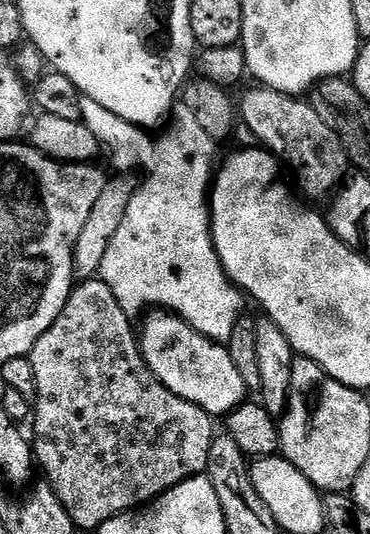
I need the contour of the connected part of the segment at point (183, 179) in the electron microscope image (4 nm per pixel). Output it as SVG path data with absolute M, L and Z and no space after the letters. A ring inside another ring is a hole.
M88 98L82 101L82 120L88 129L92 129L99 148L110 158L112 166L138 167L146 163L147 179L139 187L137 184L133 188L124 221L120 221L120 229L116 229L116 237L112 237L108 253L104 253L104 265L100 265L98 270L104 285L112 289L112 297L120 301L120 309L124 309L128 316L141 316L147 309L169 311L171 315L179 315L188 325L192 325L194 331L208 337L213 343L229 344L232 329L244 315L244 295L224 273L210 232L209 194L216 174L219 144L208 137L196 113L185 105L175 106L168 126L158 133L163 135L155 139L147 128L132 125L124 117L118 117L112 109L106 109L104 105Z

